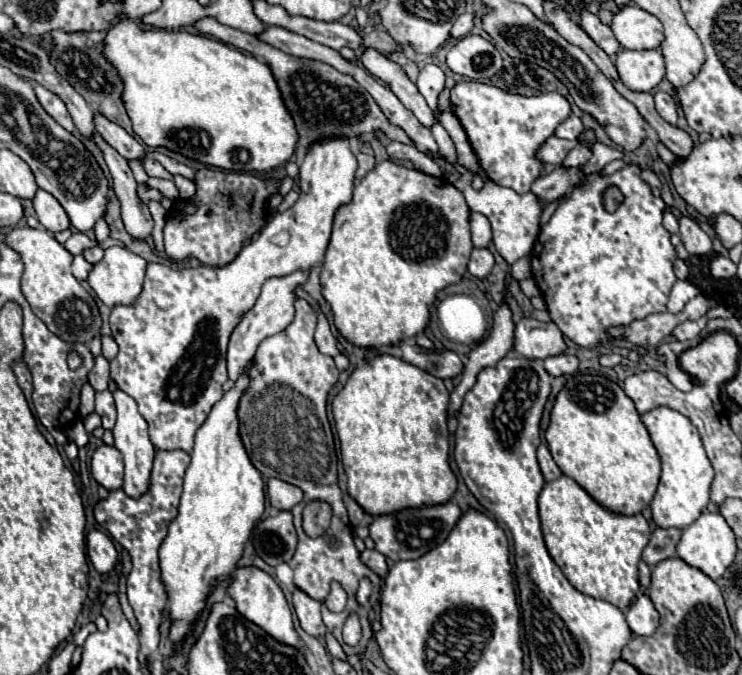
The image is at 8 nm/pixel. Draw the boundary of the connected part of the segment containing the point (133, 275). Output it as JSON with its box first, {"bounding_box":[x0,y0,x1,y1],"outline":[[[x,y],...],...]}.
{"bounding_box":[88,247,146,309],"outline":[[[108,247],[104,259],[90,271],[88,285],[110,309],[114,305],[134,305],[138,293],[142,293],[146,265],[142,257],[124,247]]]}

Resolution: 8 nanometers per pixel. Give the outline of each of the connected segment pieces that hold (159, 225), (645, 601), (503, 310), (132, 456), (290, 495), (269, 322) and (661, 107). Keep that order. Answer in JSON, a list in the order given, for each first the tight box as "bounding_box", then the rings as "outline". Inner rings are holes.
[{"bounding_box":[148,201,168,255],"outline":[[[148,201],[148,207],[150,207],[150,213],[154,217],[154,231],[152,231],[152,237],[154,237],[154,243],[156,243],[156,251],[162,255],[164,253],[164,245],[162,245],[162,233],[164,233],[164,225],[166,225],[166,219],[168,219],[168,211],[162,207],[162,203],[158,201]]]},{"bounding_box":[626,593,660,635],"outline":[[[638,593],[638,597],[632,601],[632,605],[626,611],[628,627],[636,635],[652,635],[658,627],[658,619],[660,615],[646,593]]]},{"bounding_box":[448,301,514,417],"outline":[[[504,301],[498,311],[494,313],[494,325],[490,335],[468,353],[468,361],[464,365],[462,371],[462,379],[460,383],[454,387],[454,391],[450,393],[450,405],[448,405],[448,417],[454,417],[464,401],[464,395],[472,389],[472,385],[476,383],[476,375],[484,369],[490,367],[494,363],[498,363],[502,357],[506,357],[512,351],[512,343],[514,343],[514,321],[512,321],[512,313],[508,303]]]},{"bounding_box":[114,391,154,497],"outline":[[[114,391],[114,401],[116,401],[116,409],[118,409],[118,419],[116,419],[116,427],[114,427],[114,447],[122,453],[124,457],[124,493],[128,497],[142,497],[146,495],[146,489],[150,489],[150,473],[152,473],[152,463],[154,463],[154,445],[148,439],[148,423],[144,421],[144,417],[138,413],[138,405],[136,401],[126,395],[124,391]]]},{"bounding_box":[268,479,302,511],"outline":[[[270,479],[268,481],[268,499],[274,509],[290,511],[294,505],[298,505],[302,501],[302,491],[286,481]]]},{"bounding_box":[228,271,308,381],"outline":[[[296,271],[288,277],[272,277],[264,283],[262,293],[256,301],[256,305],[242,317],[242,321],[236,325],[236,329],[232,331],[230,337],[230,345],[228,345],[228,377],[232,381],[236,381],[244,369],[248,367],[248,363],[254,359],[258,345],[266,339],[272,337],[280,331],[284,331],[290,321],[294,319],[294,289],[298,285],[302,285],[308,279],[308,271]]]},{"bounding_box":[654,91,676,125],"outline":[[[656,91],[654,93],[654,101],[656,101],[656,111],[658,115],[668,121],[670,125],[676,125],[676,109],[674,109],[674,97],[670,93],[664,93],[664,91]]]}]

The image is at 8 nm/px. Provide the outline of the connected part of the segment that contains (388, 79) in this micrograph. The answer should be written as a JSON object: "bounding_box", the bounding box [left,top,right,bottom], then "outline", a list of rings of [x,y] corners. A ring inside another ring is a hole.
{"bounding_box":[360,47,438,127],"outline":[[[372,47],[362,49],[360,63],[364,65],[364,69],[370,75],[384,81],[390,87],[390,91],[402,101],[402,105],[406,109],[410,109],[424,127],[432,127],[434,123],[438,123],[434,111],[426,105],[424,97],[418,93],[418,87],[408,79],[408,75],[404,73],[404,69],[398,63],[384,57],[382,53],[378,53]]]}

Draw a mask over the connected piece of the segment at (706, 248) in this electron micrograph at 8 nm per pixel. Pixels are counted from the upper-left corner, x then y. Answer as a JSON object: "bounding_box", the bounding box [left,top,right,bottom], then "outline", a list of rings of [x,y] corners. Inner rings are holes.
{"bounding_box":[680,217,712,255],"outline":[[[690,217],[680,219],[680,241],[690,255],[710,255],[712,241]]]}

